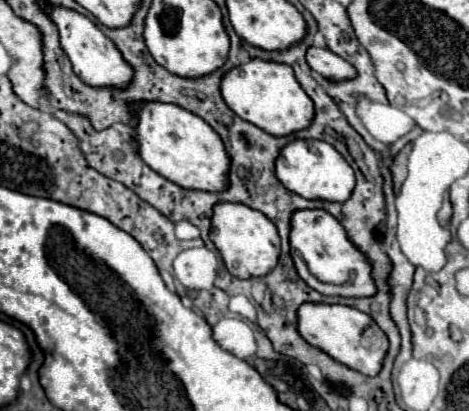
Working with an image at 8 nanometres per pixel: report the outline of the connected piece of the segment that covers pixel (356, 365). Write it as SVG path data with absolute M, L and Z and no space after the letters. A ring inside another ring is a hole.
M302 305L302 309L298 309L298 331L306 341L310 341L310 345L320 347L336 361L342 361L350 369L360 371L368 377L376 377L380 373L382 361L388 353L388 337L374 323L374 319L346 305Z

